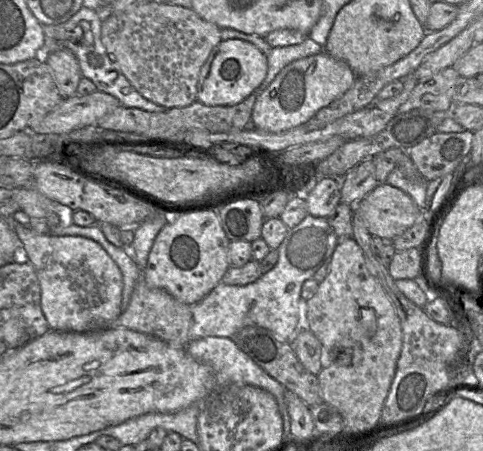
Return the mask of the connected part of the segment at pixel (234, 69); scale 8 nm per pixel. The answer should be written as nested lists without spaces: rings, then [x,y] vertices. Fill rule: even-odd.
[[[239,39],[221,41],[202,66],[197,84],[197,101],[205,106],[234,106],[249,97],[264,81],[268,71],[265,54]]]

